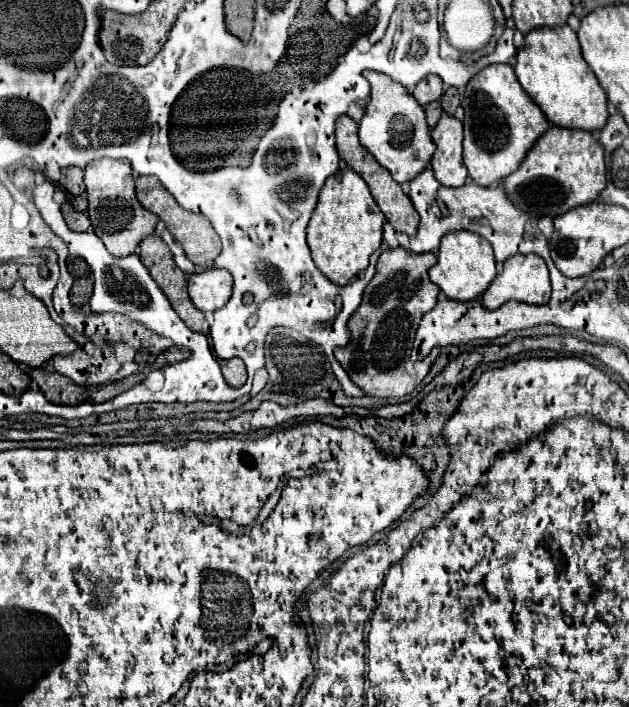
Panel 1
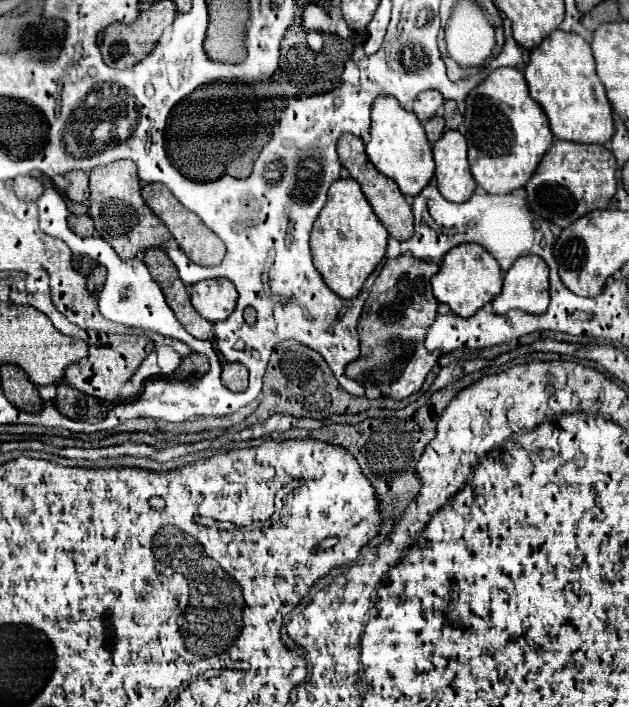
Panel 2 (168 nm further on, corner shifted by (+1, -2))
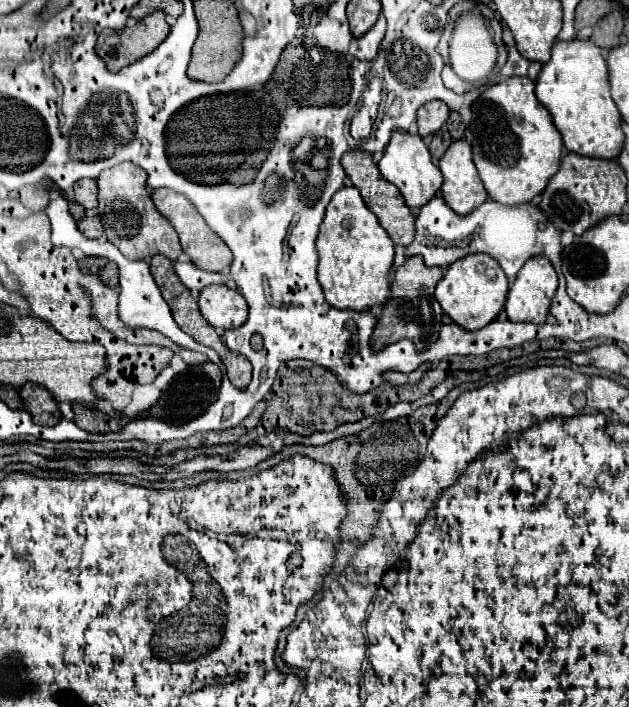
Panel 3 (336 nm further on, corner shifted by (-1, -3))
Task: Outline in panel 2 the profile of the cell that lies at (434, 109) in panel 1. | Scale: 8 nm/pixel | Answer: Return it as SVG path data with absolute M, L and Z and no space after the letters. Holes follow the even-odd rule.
M438 114L438 116L434 116L434 120L428 120L428 122L424 124L424 128L426 128L428 140L434 144L434 142L438 142L440 136L444 134L444 118Z

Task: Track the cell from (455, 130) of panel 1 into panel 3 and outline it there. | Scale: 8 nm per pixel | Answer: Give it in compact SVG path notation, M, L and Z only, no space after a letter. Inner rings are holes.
M464 139L450 145L448 153L440 157L438 167L444 175L442 197L458 215L474 211L488 199L488 193L472 163L472 149Z

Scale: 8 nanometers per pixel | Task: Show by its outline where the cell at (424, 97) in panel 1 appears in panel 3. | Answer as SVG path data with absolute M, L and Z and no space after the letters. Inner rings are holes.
M432 101L428 105L422 105L418 109L418 133L422 137L434 135L444 127L448 115L450 115L450 109L448 105L444 105L444 101Z

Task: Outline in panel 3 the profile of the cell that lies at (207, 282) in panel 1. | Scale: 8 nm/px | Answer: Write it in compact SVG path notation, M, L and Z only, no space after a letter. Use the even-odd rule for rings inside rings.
M208 285L200 291L198 297L200 313L212 323L218 331L236 329L246 321L248 305L238 289L228 285Z

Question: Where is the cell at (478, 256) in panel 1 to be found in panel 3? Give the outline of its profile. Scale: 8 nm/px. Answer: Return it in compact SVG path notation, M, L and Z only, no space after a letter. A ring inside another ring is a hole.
M472 253L446 269L444 277L436 285L434 295L442 305L444 313L454 323L458 323L468 331L476 331L488 325L492 319L496 319L500 309L504 307L504 301L508 295L508 279L492 257L488 257L486 253L476 253L476 255Z

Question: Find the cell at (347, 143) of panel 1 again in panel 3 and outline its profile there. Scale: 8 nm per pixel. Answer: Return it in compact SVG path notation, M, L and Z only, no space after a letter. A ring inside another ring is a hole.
M352 149L352 151L344 153L344 157L342 157L342 167L344 167L346 175L352 179L354 187L358 187L358 191L360 191L360 195L362 195L366 207L378 217L380 225L386 229L386 233L390 235L390 239L392 239L396 245L402 245L402 247L410 245L412 239L414 239L414 213L412 213L410 207L406 205L404 197L398 193L398 189L396 189L392 183L388 183L388 181L380 175L376 163L372 161L372 155L370 155L368 151Z

